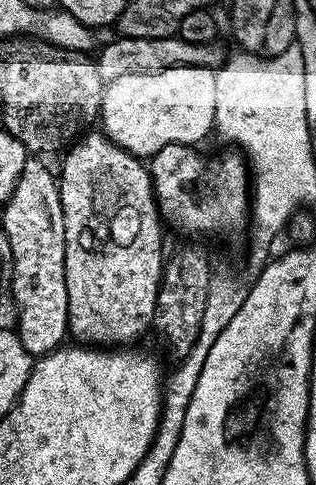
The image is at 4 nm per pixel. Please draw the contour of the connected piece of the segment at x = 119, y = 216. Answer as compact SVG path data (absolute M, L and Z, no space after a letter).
M95 130L91 136L85 136L65 153L66 161L62 164L58 186L64 214L64 278L68 286L70 323L68 332L82 346L130 346L133 340L140 339L146 331L149 333L154 323L164 267L164 220L158 210L158 201L154 198L154 182L149 167L139 157L112 143L101 131Z

